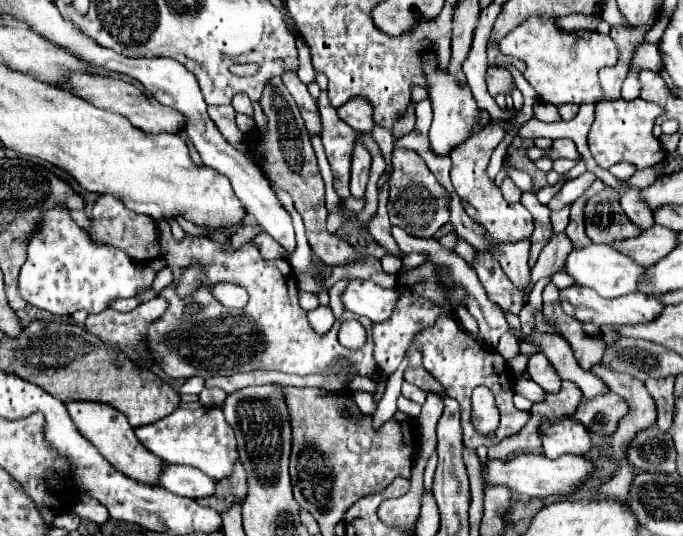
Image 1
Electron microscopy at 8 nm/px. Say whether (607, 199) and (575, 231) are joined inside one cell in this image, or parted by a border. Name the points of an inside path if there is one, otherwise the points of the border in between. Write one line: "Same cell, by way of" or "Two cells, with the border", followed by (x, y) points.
Two cells, with the border (592, 244), (585, 231), (582, 210), (585, 208), (585, 203), (594, 194), (600, 193), (600, 190), (605, 189), (606, 186)

